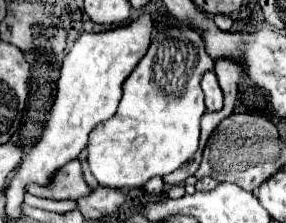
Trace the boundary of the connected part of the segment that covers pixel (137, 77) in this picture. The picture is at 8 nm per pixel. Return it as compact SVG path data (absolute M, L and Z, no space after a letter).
M187 24L169 26L151 40L147 54L139 60L139 64L123 84L123 98L117 112L113 114L113 118L97 124L89 134L89 166L101 186L117 190L141 188L149 178L171 174L183 162L187 162L191 154L195 154L199 140L199 120L205 112L199 82L207 70L213 70L213 66L215 60L205 52L201 34Z

